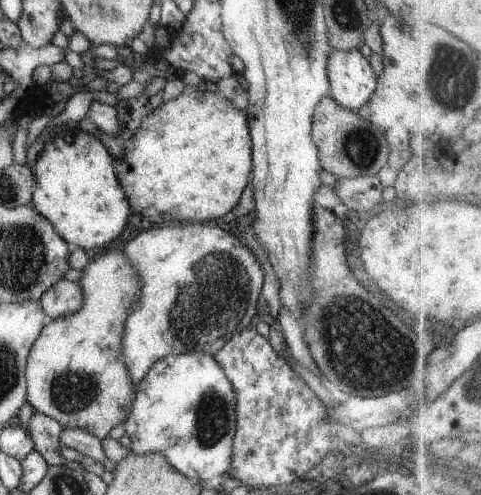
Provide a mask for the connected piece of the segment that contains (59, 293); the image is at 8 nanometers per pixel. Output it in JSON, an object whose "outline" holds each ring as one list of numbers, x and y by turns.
{"outline":[[66,279,55,281,41,296,40,303,50,319,61,318,82,307,82,290]]}

